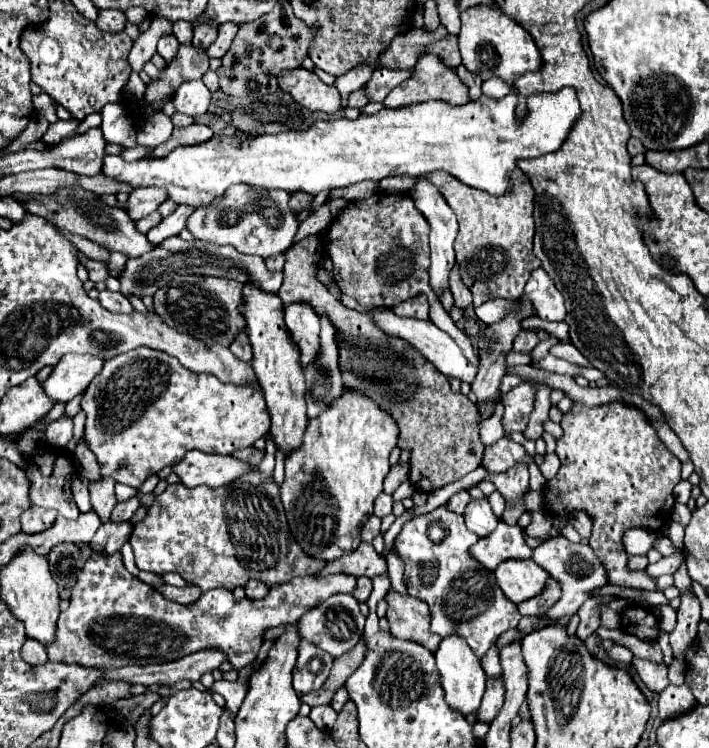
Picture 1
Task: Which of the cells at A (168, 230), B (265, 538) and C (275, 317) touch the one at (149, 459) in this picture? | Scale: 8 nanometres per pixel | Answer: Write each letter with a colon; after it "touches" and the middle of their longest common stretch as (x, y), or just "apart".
A: apart
B: apart
C: touches (267, 410)

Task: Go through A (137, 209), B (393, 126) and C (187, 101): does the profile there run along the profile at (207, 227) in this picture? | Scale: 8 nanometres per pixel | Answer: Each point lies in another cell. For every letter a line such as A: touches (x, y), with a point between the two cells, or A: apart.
A: apart
B: touches (247, 190)
C: apart

